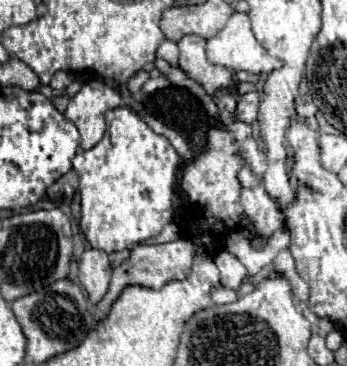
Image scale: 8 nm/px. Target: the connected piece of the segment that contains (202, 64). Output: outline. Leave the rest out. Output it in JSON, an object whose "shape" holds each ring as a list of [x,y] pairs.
{"shape":[[[184,36],[178,42],[180,48],[180,68],[194,82],[202,84],[208,94],[214,94],[218,88],[236,84],[234,72],[216,64],[210,64],[206,58],[206,40],[200,36]]]}

